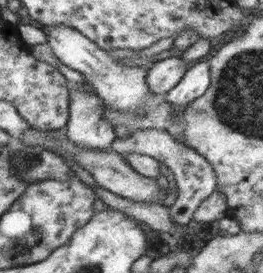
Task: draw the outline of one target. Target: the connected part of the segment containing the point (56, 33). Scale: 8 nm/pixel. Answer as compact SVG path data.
M61 24L48 27L47 43L51 46L54 56L63 65L72 68L72 70L78 70L85 76L85 82L93 86L95 94L100 96L106 105L112 105L115 109L134 109L135 114L138 113L138 108L141 109L152 95L156 95L149 90L146 82L147 72L152 64L166 58L179 58L184 53L173 47L153 56L153 60L146 65L122 67L122 65L118 65L118 61L114 61L109 56L108 52L98 48L81 32Z

